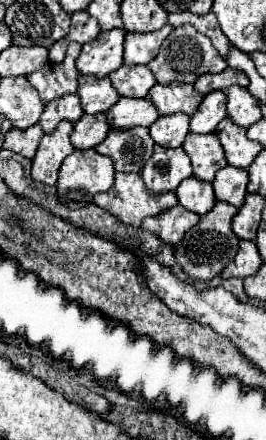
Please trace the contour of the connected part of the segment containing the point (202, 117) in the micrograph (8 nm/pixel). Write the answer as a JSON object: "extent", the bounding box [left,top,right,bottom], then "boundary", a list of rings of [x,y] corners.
{"extent":[190,93,226,135],"boundary":[[[210,93],[202,99],[198,111],[190,119],[190,131],[198,135],[214,133],[216,125],[226,119],[226,95],[224,93]]]}

